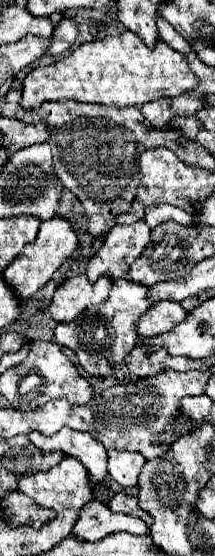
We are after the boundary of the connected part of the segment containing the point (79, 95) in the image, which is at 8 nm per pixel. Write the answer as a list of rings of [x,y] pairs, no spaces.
[[[126,30],[118,36],[80,44],[72,54],[64,56],[62,60],[30,70],[24,78],[22,106],[30,110],[46,100],[142,106],[144,102],[152,102],[158,98],[178,96],[186,90],[192,90],[196,84],[198,78],[190,70],[184,54],[172,50],[162,40],[156,40],[154,50],[150,50],[134,32]]]

